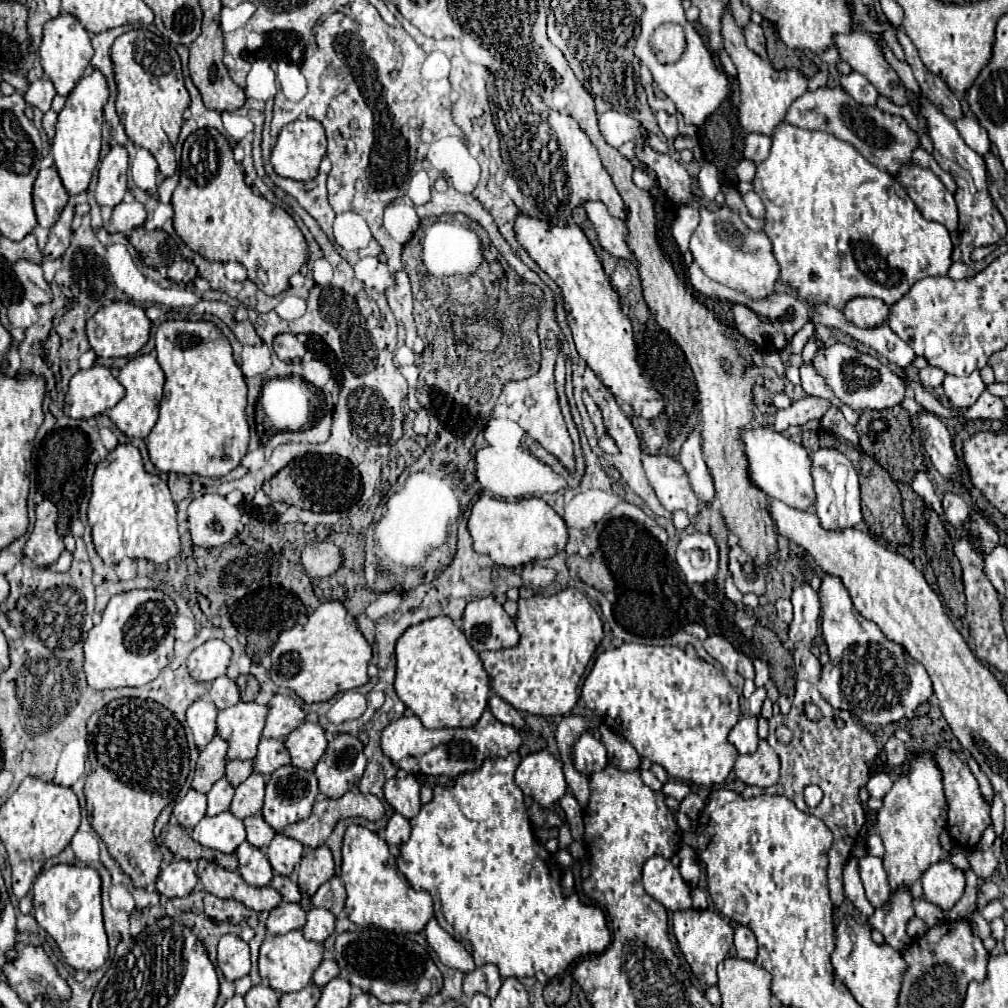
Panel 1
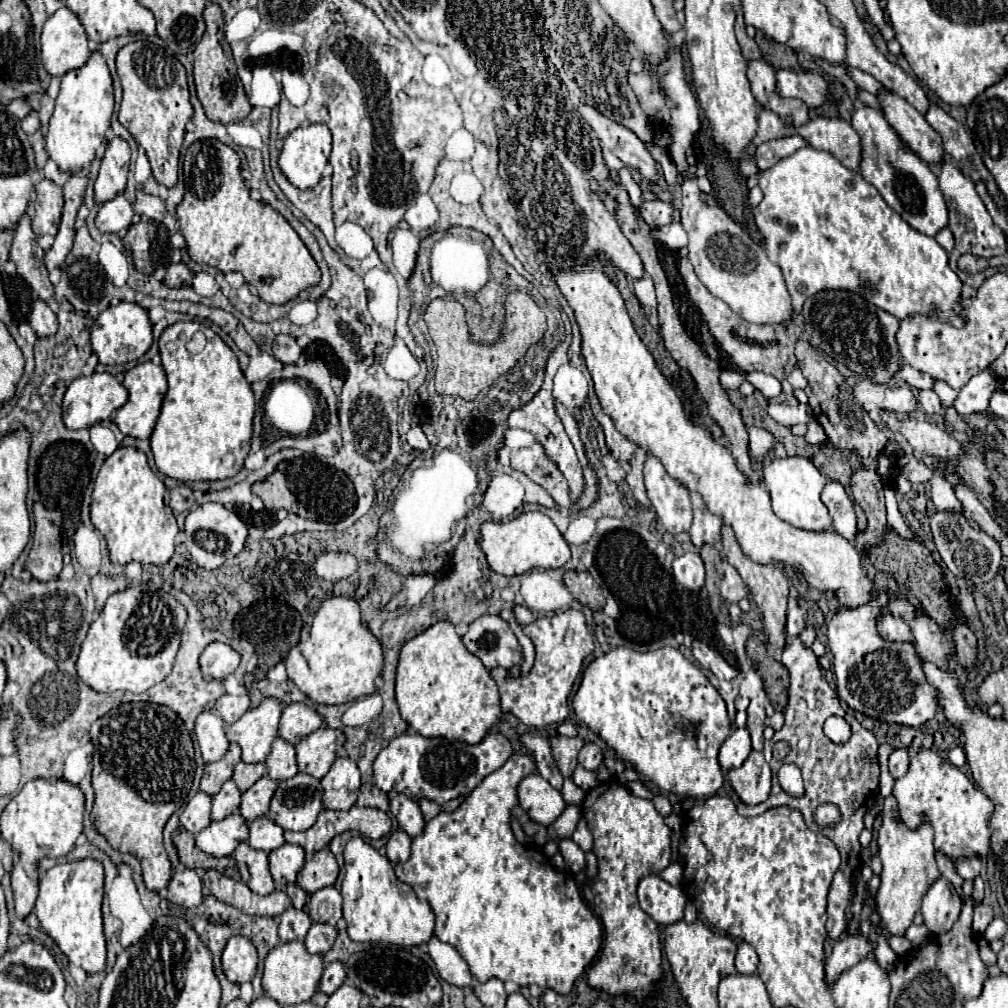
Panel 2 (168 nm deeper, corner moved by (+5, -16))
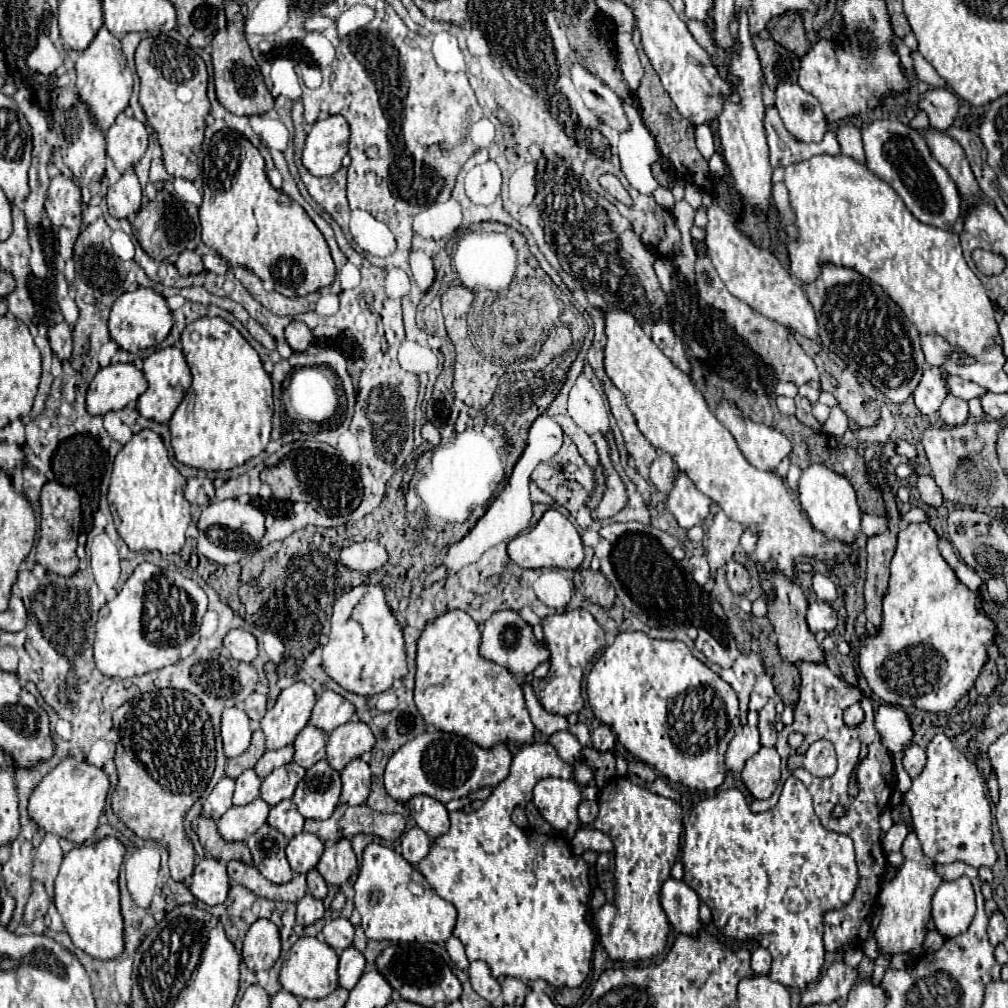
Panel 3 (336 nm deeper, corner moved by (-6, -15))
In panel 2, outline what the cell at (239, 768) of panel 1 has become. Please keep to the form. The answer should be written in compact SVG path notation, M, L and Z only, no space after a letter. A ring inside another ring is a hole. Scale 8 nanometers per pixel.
M240 762L236 766L236 770L234 770L232 780L238 784L238 788L242 792L246 792L258 778L264 776L264 772L268 772L268 766L264 762L260 762L260 764L244 764L244 762Z

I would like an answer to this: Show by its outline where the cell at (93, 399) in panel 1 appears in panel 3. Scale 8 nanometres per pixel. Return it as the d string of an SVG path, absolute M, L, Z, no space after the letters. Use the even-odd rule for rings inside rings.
M117 363L117 365L103 367L103 369L97 371L93 381L89 383L89 389L87 389L87 413L97 417L97 415L105 415L109 411L121 411L129 403L137 401L137 397L145 389L147 389L147 381L145 381L143 373L133 363Z

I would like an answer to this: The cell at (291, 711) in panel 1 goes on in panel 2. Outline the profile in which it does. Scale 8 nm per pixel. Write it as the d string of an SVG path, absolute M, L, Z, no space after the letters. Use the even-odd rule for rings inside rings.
M294 702L284 708L278 734L280 734L280 738L284 738L288 742L298 744L302 738L306 738L314 730L322 728L324 724L326 724L326 720L316 712L316 708L304 704L304 702Z

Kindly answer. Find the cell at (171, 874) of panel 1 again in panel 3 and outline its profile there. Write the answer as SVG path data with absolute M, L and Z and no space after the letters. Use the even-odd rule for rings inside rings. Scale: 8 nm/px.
M203 857L193 871L189 891L195 899L203 901L205 905L219 905L225 901L229 891L229 879L225 865L217 859Z

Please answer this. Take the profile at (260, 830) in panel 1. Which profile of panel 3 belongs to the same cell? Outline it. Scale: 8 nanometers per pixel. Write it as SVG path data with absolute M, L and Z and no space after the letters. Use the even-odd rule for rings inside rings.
M283 799L283 803L271 807L267 817L267 823L279 833L283 833L287 839L303 831L303 821L305 819L299 815L299 811L295 811L295 805L291 803L291 799Z

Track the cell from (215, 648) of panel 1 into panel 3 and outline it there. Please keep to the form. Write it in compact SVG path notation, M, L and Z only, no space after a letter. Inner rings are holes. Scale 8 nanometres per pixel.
M233 629L225 635L223 647L229 651L231 659L251 663L257 657L257 641L251 633L243 629Z

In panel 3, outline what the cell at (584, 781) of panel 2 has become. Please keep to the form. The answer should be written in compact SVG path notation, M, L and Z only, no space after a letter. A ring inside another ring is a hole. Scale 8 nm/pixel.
M531 743L525 745L511 763L509 775L497 783L479 811L449 813L451 827L445 835L431 843L429 855L417 865L429 885L439 897L453 903L457 909L457 923L453 935L461 939L467 959L485 961L493 977L517 977L521 981L543 979L553 987L579 987L591 969L591 959L597 943L595 929L589 921L589 879L583 857L573 857L569 843L563 837L529 835L511 821L515 805L531 799L537 781L547 777L573 779L573 765L559 759L553 745Z

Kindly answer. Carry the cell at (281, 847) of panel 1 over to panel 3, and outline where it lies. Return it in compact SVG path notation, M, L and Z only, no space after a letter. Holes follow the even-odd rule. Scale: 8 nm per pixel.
M299 833L287 843L287 861L293 869L293 873L307 873L311 871L317 861L321 859L323 843L317 835L311 833Z

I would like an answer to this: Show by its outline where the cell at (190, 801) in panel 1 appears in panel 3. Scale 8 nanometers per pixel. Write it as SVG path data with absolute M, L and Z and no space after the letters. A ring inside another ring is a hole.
M223 777L215 789L211 791L211 795L207 797L207 801L203 803L203 817L209 817L213 821L221 819L229 809L231 809L231 797L233 797L233 787L235 787L235 781L233 779L227 779Z

